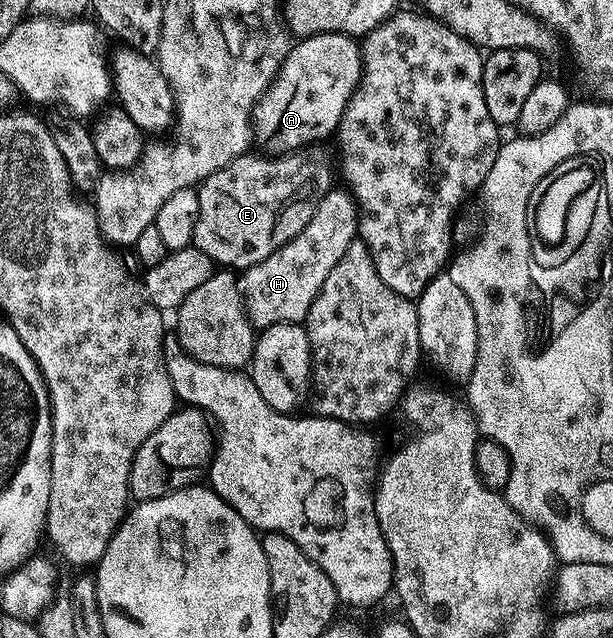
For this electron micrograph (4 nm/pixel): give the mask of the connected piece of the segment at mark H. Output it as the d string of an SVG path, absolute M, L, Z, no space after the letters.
M334 190L326 193L318 203L313 218L299 231L299 235L295 235L295 239L291 239L286 245L279 247L271 255L267 255L267 259L263 259L263 263L255 263L240 274L241 300L245 303L245 312L248 314L250 322L258 330L266 329L268 325L275 323L304 322L311 303L319 295L327 275L331 275L331 267L335 267L335 263L339 263L339 259L343 259L347 247L358 236L357 215L355 202L348 192Z

